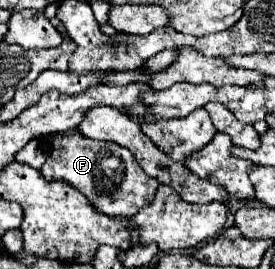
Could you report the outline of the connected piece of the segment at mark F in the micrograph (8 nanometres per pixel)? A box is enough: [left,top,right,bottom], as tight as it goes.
[41,130,157,220]

